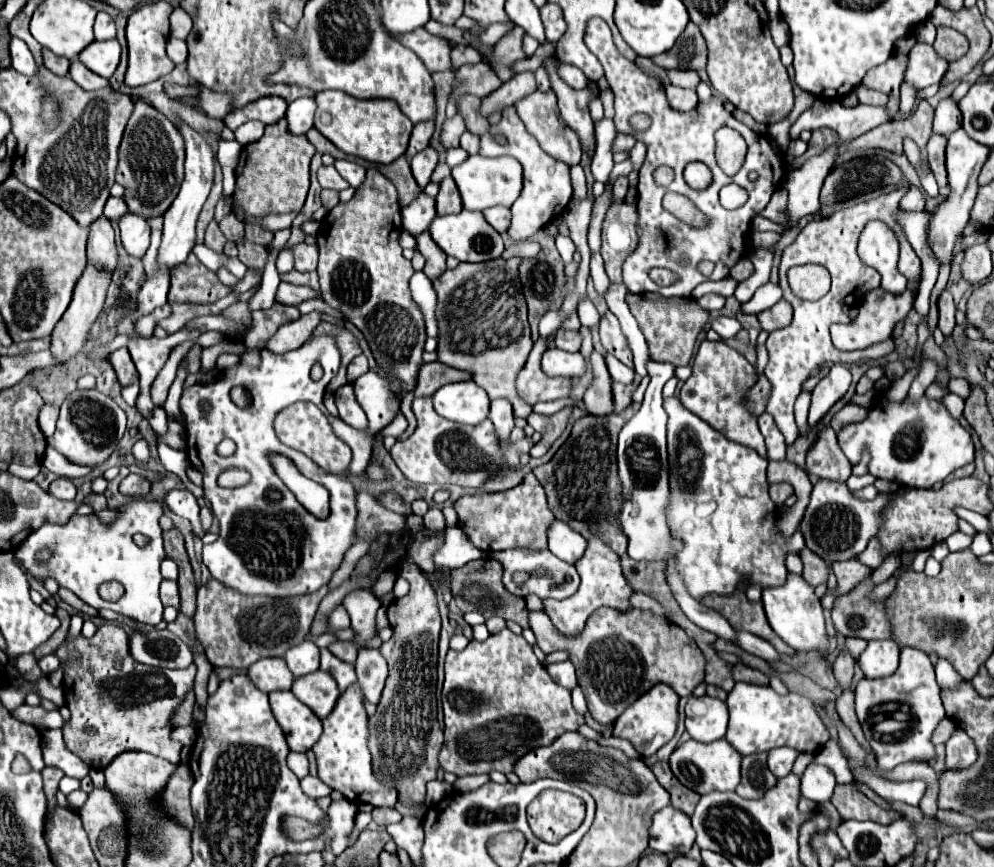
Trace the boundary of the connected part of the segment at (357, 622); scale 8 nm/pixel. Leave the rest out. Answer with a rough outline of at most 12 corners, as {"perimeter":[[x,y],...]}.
{"perimeter":[[370,588],[352,590],[342,600],[364,648],[374,636],[380,600]]}

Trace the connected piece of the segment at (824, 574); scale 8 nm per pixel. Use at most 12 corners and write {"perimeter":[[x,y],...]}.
{"perimeter":[[804,548],[802,578],[814,588],[828,580],[828,566],[812,550]]}

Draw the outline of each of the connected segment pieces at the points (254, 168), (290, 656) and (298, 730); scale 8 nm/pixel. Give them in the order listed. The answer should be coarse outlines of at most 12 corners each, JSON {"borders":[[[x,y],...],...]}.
{"borders":[[[266,126],[242,148],[236,204],[246,216],[300,212],[316,150]],[[310,640],[284,656],[296,678],[320,668],[318,646]],[[292,692],[270,706],[292,752],[316,744],[322,722]]]}

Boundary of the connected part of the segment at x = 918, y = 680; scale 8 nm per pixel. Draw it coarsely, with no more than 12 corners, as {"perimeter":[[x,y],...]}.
{"perimeter":[[928,654],[860,680],[856,714],[882,770],[934,756],[946,716]]}

